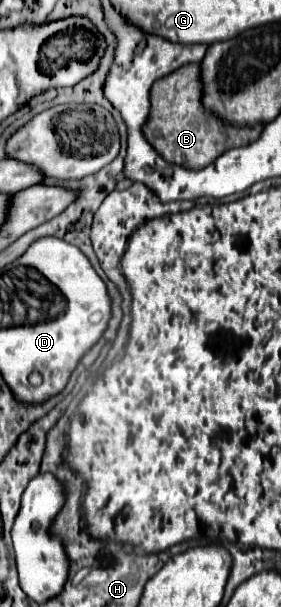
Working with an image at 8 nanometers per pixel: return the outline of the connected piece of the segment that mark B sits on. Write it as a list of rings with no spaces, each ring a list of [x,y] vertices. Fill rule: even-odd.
[[[188,63],[168,73],[164,79],[158,79],[150,91],[150,99],[152,113],[150,121],[144,127],[146,139],[166,161],[190,169],[202,169],[214,163],[224,151],[256,141],[264,129],[264,123],[256,123],[252,127],[234,125],[204,107],[200,63]]]

